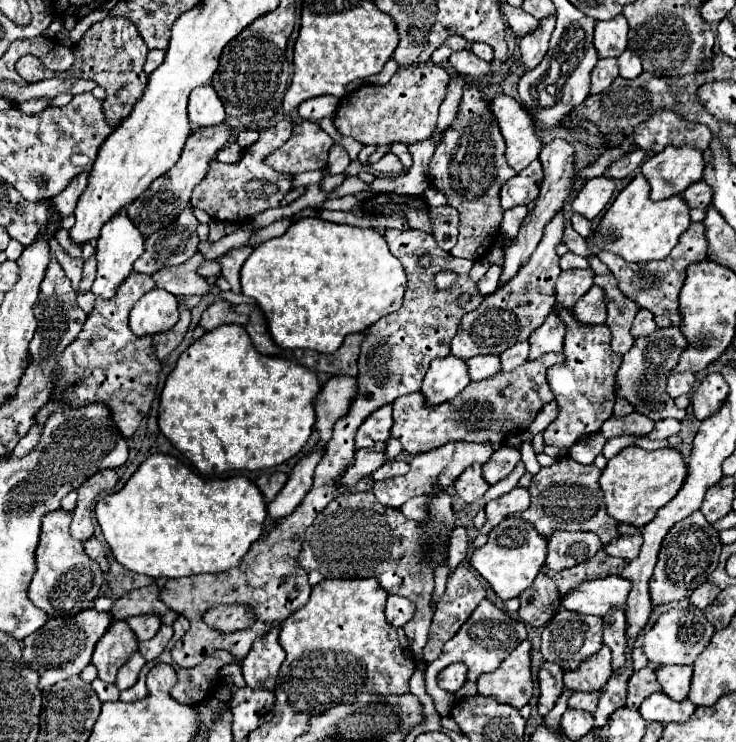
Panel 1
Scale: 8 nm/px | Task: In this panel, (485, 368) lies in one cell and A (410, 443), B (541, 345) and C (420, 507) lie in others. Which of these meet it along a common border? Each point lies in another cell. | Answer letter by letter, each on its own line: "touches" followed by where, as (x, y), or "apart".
A: touches (486, 377)
B: apart
C: apart

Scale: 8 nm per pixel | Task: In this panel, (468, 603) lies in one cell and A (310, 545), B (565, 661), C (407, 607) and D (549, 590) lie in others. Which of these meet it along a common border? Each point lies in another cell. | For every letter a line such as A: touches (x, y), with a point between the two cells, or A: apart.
A: touches (428, 631)
B: apart
C: apart
D: apart

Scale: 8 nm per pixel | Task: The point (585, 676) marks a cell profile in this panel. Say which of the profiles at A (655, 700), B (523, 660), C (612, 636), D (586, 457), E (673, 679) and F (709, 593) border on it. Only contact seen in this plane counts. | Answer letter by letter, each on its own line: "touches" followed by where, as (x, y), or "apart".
A: apart
B: apart
C: touches (610, 655)
D: apart
E: apart
F: apart

